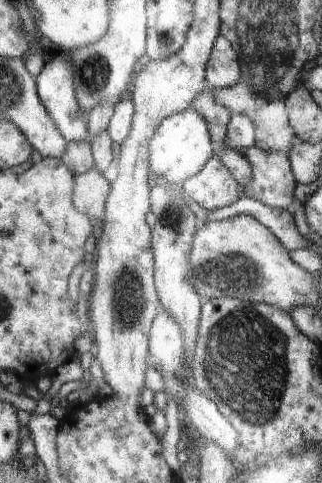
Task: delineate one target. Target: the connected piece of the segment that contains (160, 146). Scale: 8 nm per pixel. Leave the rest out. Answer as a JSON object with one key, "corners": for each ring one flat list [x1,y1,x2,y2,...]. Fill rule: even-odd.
{"corners":[[194,107,170,115,150,144,150,165,154,183,169,181,175,184,184,184,190,177,194,177,206,167,206,164,216,155,218,148,213,141,210,123,200,111]]}

